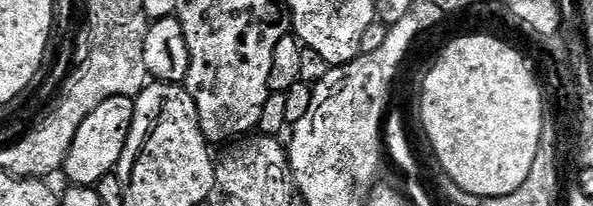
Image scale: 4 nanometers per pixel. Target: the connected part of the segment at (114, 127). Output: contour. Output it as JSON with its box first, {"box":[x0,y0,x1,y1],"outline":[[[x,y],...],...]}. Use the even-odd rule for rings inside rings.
{"box":[63,97,135,187],"outline":[[[132,97],[107,99],[103,103],[99,103],[99,107],[95,107],[95,111],[91,111],[91,115],[87,115],[87,119],[83,119],[83,123],[80,124],[79,129],[75,131],[71,149],[67,151],[67,159],[63,166],[63,174],[65,173],[65,177],[69,180],[68,184],[70,186],[96,187],[99,179],[103,179],[103,175],[107,175],[116,170],[119,159],[123,155],[123,147],[127,143],[127,135],[131,131],[134,104],[135,101]]]}

